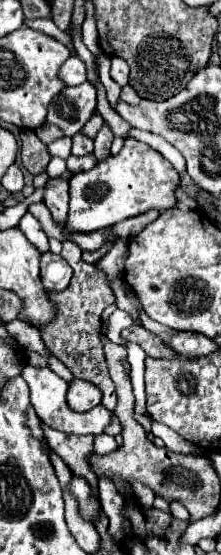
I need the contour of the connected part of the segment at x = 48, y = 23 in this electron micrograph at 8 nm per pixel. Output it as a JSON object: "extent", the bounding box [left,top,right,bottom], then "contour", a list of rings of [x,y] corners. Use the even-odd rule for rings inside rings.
{"extent":[23,19,74,50],"contour":[[[25,19],[23,21],[29,29],[35,29],[35,31],[41,31],[49,37],[53,37],[59,42],[63,43],[69,50],[74,49],[72,42],[72,37],[70,35],[65,35],[63,31],[55,27],[55,23],[51,19]]]}

